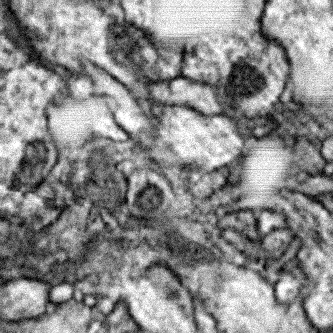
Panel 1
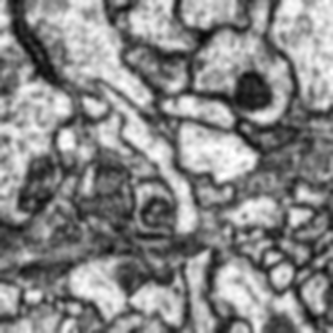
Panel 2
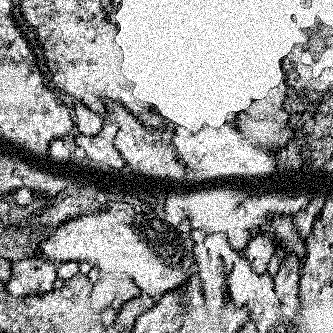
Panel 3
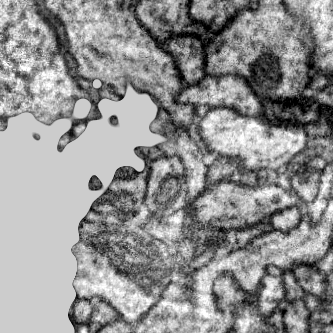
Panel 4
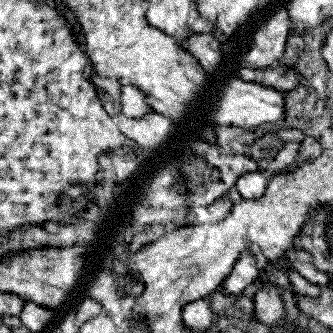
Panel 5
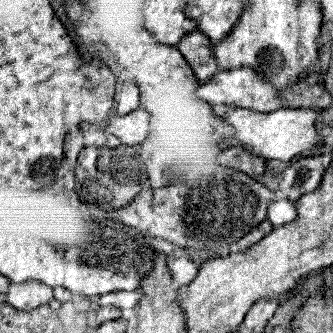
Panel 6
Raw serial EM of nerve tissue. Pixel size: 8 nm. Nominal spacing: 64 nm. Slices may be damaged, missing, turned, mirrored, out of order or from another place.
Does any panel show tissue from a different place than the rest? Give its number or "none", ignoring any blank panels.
none

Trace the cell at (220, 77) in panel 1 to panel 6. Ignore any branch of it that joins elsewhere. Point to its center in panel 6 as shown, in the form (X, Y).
(277, 33)

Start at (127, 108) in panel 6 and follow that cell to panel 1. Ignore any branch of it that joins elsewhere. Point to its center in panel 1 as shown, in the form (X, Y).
(79, 84)

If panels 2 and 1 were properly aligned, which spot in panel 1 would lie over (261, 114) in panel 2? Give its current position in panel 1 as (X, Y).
(254, 99)

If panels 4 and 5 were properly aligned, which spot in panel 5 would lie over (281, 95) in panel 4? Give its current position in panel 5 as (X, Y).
(250, 65)

